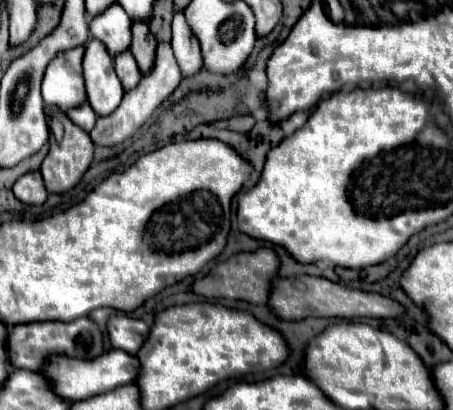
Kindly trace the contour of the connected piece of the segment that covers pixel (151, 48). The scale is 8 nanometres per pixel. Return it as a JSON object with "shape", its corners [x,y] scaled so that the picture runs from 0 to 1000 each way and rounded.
{"shape":[[[294,51],[289,61],[289,129],[298,134],[298,149],[311,173],[329,173],[333,154],[342,144],[342,90],[333,90],[333,76],[325,71],[320,51]]]}

